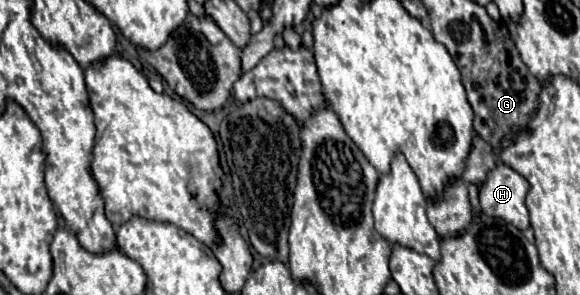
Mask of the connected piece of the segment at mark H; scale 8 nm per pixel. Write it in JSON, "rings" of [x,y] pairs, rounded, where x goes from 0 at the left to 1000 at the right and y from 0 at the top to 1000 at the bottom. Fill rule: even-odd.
{"rings":[[[859,556],[852,576],[841,583],[838,610],[828,624],[828,698],[831,719],[841,732],[866,739],[886,759],[893,780],[907,780],[910,712],[903,692],[907,651],[914,624],[883,569]]]}

